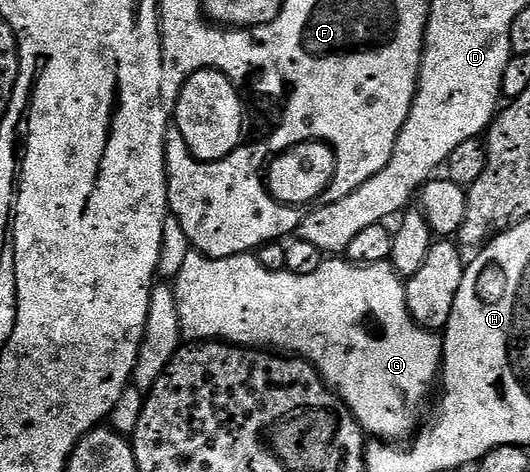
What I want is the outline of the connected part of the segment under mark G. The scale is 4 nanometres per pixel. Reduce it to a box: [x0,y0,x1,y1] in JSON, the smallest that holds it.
[175,250,443,442]

